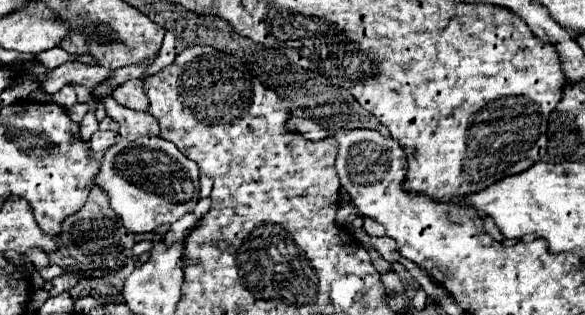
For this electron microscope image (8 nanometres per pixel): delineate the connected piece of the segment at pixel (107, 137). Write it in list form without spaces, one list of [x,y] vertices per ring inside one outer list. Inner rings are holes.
[[[96,130],[94,134],[92,134],[92,138],[88,140],[88,144],[90,144],[90,148],[94,150],[94,152],[104,152],[108,146],[112,146],[114,144],[114,132],[102,132],[102,130]]]

